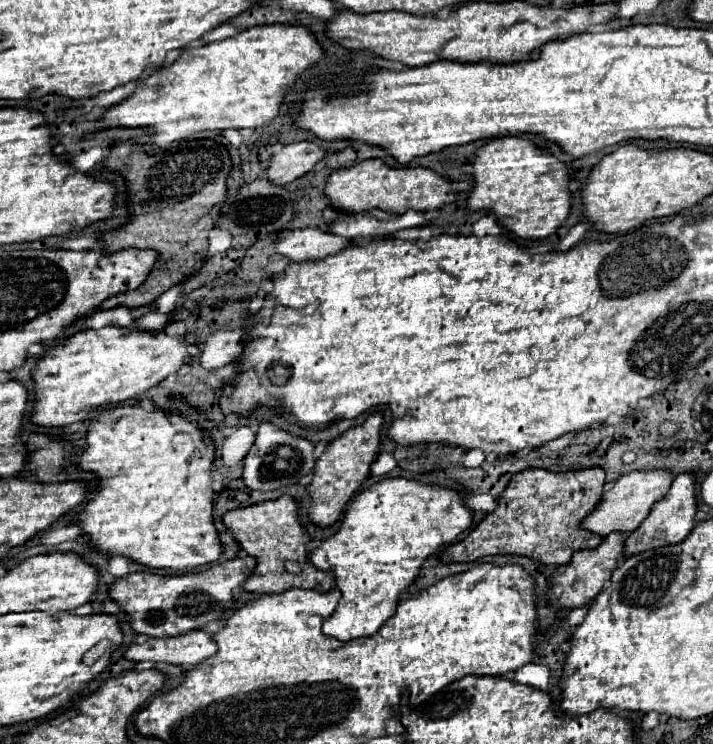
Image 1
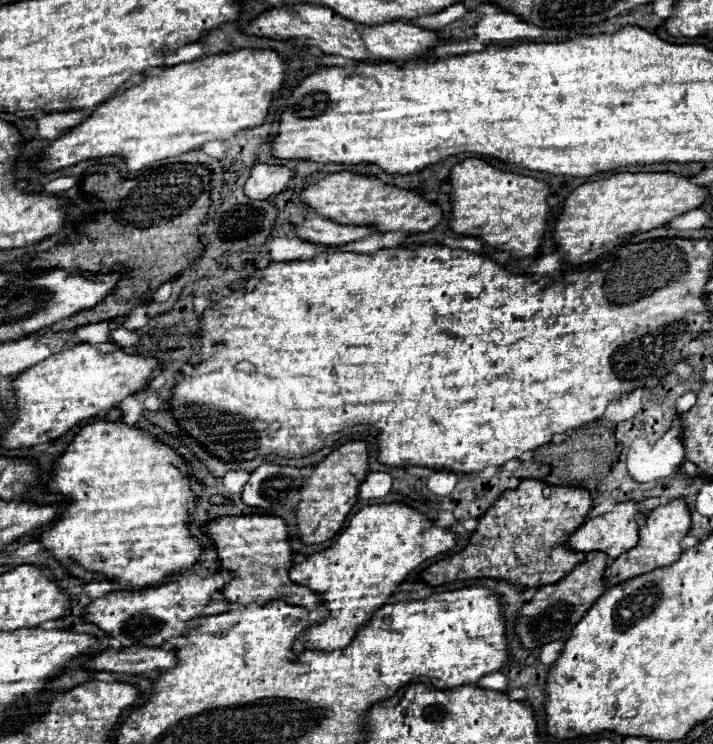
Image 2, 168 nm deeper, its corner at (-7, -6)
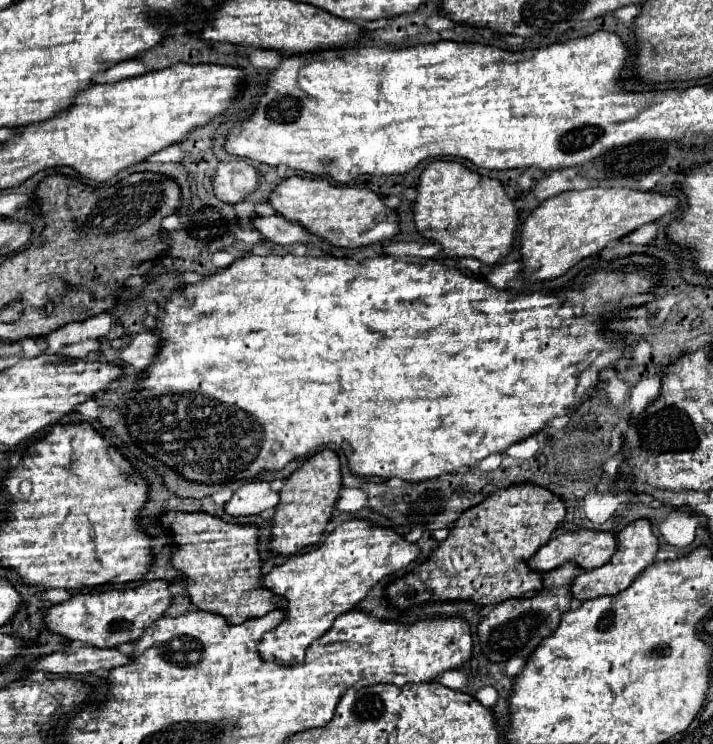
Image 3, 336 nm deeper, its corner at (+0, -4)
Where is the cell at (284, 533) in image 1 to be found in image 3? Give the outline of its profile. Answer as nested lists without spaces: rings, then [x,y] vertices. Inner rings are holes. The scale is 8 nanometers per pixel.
[[[165,512],[159,518],[163,528],[169,528],[173,550],[171,550],[171,566],[185,578],[187,596],[193,606],[199,610],[207,610],[211,614],[221,614],[229,624],[243,624],[249,618],[261,618],[271,610],[281,610],[285,606],[285,598],[273,594],[267,588],[261,588],[261,560],[257,552],[257,528],[223,522],[205,512]]]

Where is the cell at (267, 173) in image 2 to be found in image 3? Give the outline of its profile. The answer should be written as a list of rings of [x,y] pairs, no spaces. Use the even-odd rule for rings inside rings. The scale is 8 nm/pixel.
[[[245,160],[219,162],[213,176],[213,192],[221,202],[237,204],[257,188],[257,170]]]

